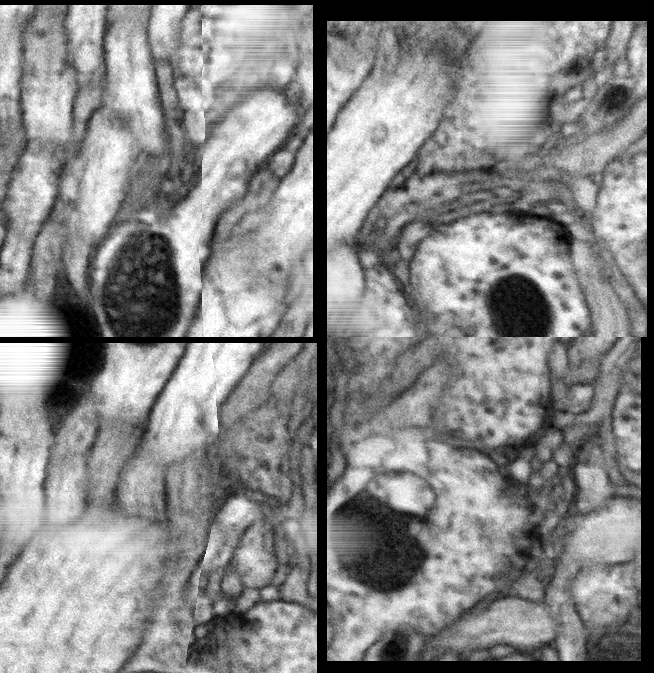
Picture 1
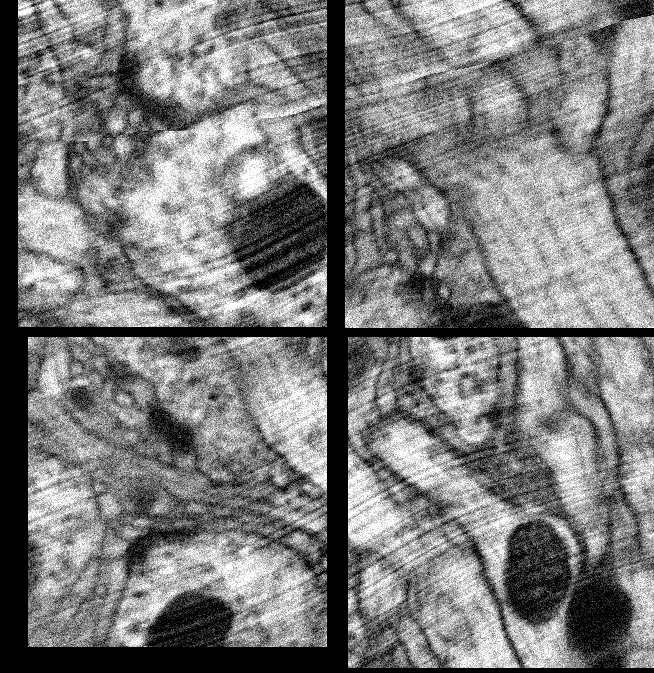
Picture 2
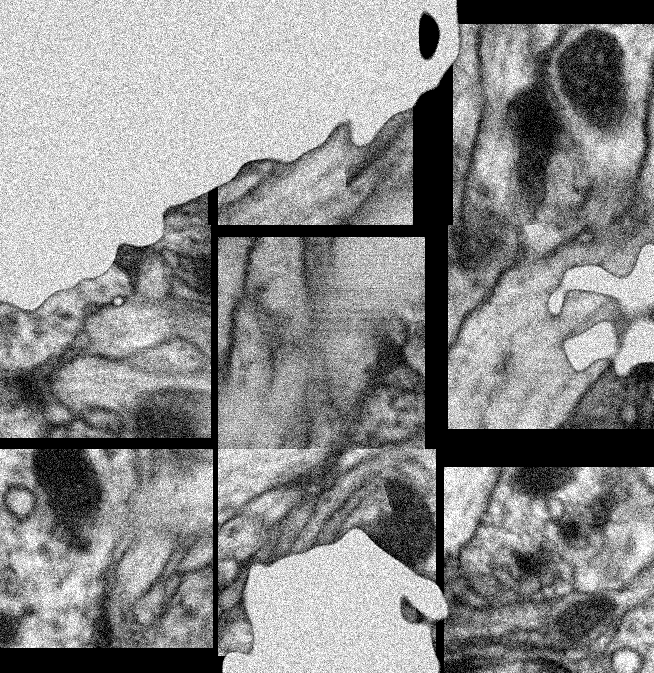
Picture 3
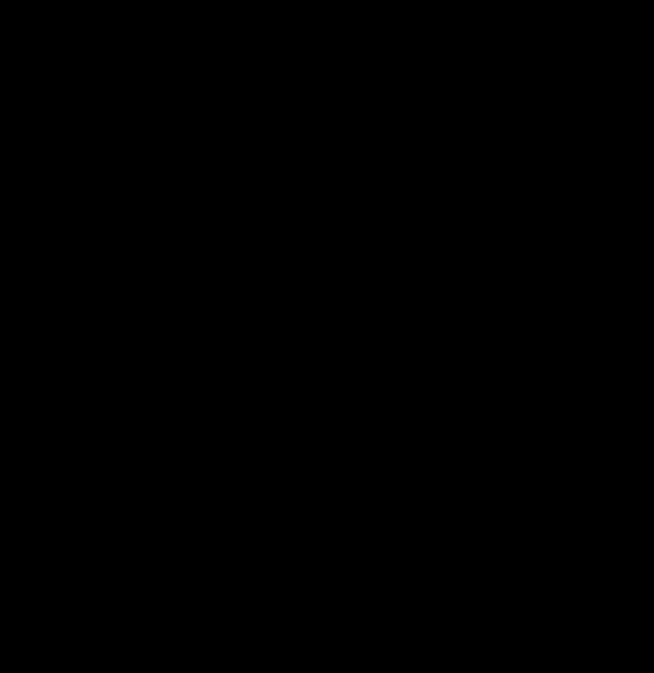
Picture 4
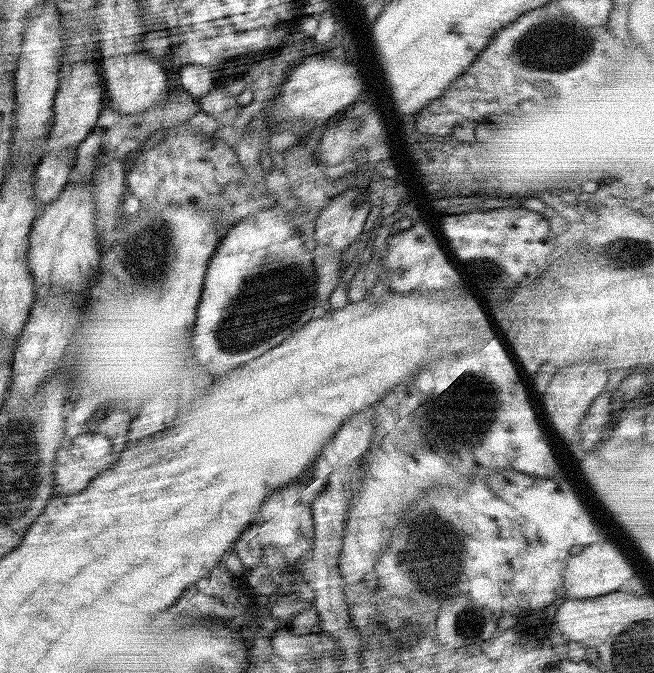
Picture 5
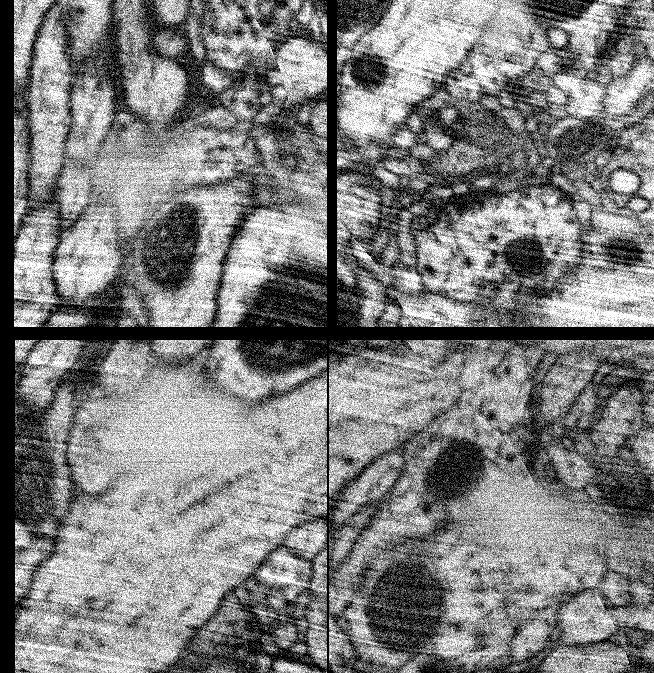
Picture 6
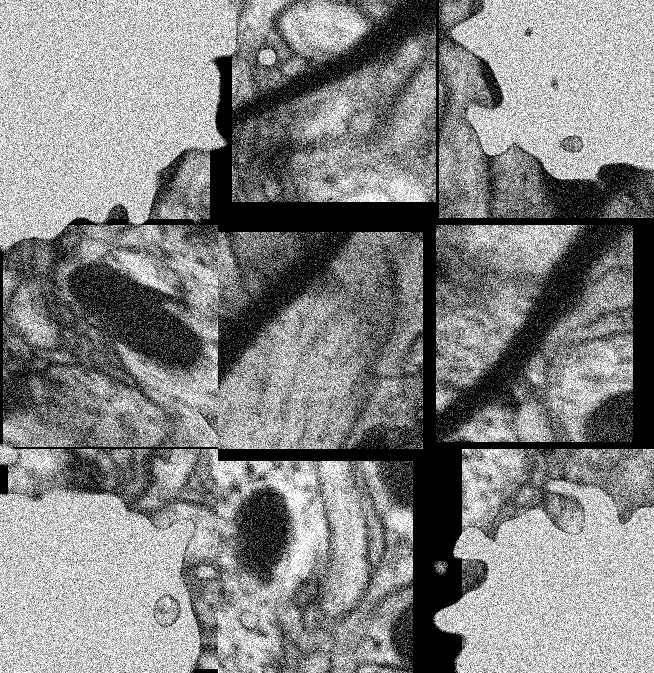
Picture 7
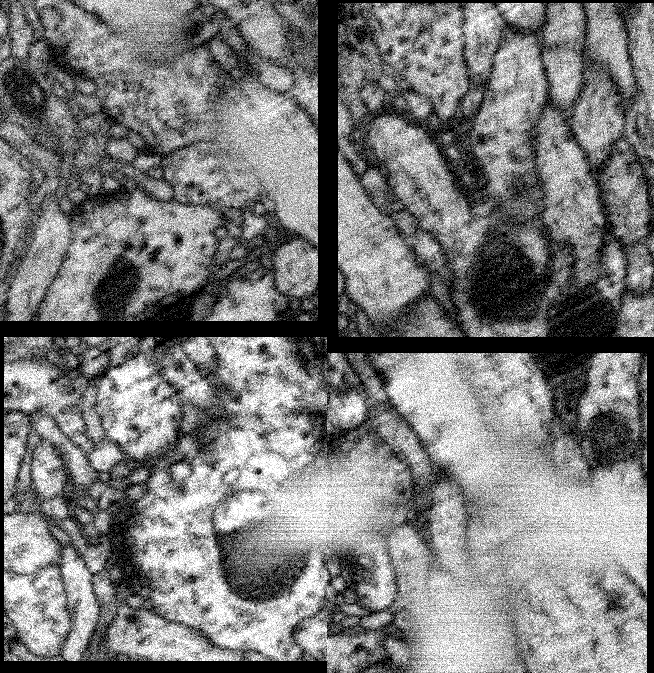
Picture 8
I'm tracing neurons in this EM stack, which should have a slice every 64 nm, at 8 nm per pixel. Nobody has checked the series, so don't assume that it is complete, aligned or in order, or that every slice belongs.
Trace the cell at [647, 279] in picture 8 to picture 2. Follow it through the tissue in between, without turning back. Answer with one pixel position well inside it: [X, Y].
[653, 537]

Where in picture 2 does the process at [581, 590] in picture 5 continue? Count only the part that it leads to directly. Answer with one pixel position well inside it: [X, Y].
[59, 229]

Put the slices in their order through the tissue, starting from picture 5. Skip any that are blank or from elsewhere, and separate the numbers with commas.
5, 6, 3, 2, 1, 7, 8

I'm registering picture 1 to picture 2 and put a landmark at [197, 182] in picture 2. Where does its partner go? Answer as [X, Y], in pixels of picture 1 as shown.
[457, 498]

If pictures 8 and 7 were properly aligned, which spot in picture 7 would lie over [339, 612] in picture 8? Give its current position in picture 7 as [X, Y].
[94, 354]

